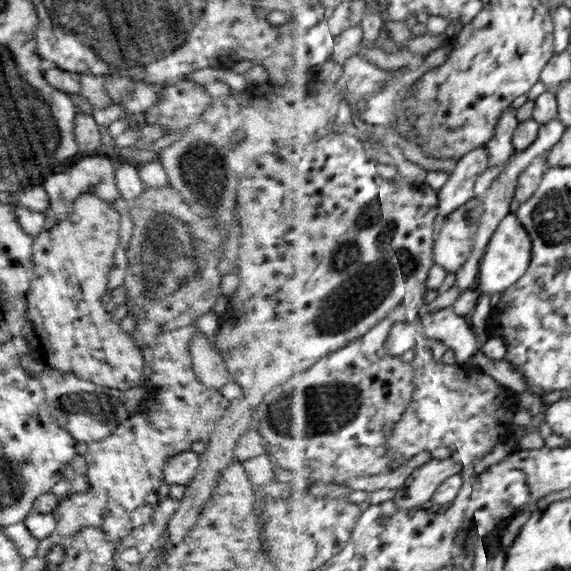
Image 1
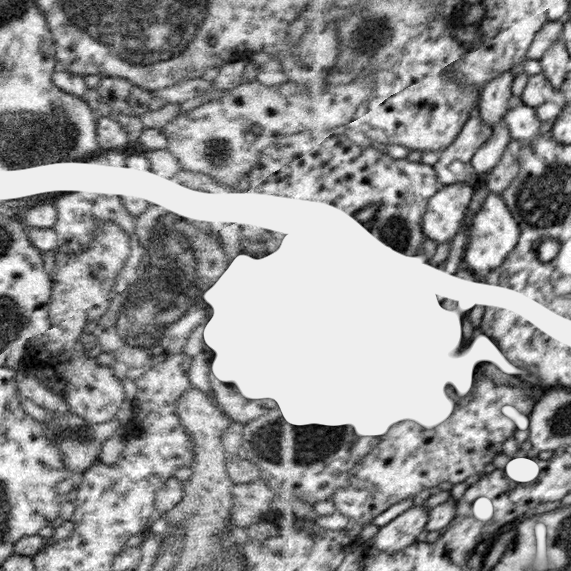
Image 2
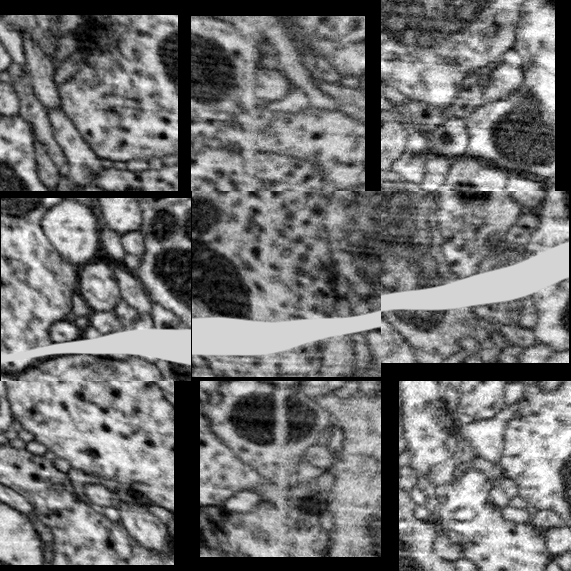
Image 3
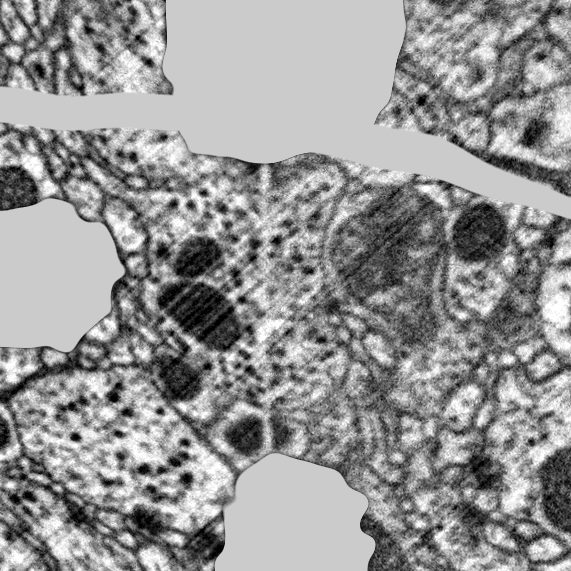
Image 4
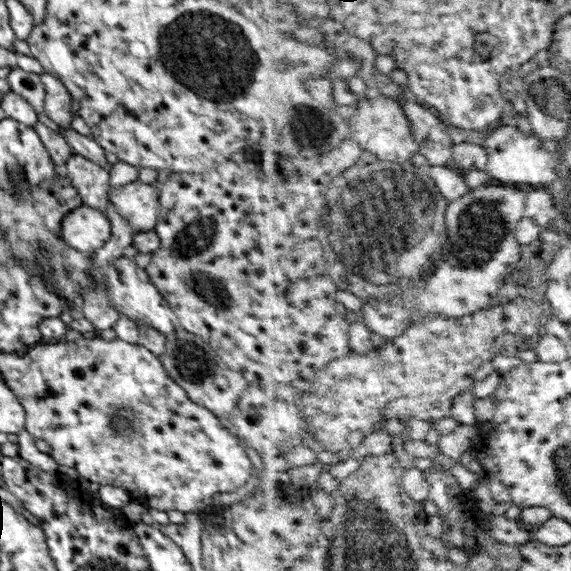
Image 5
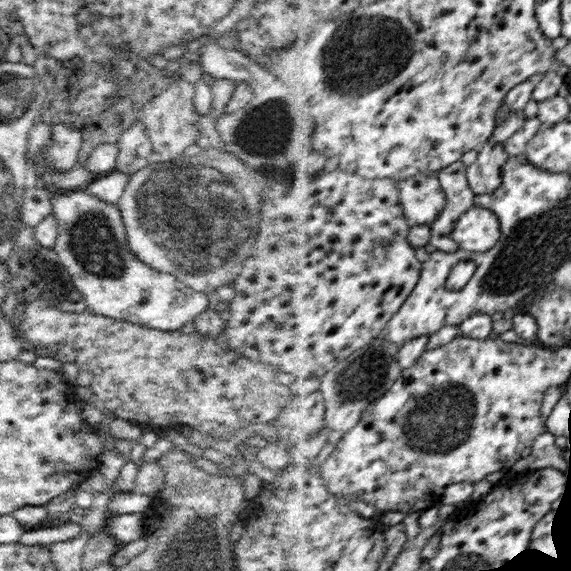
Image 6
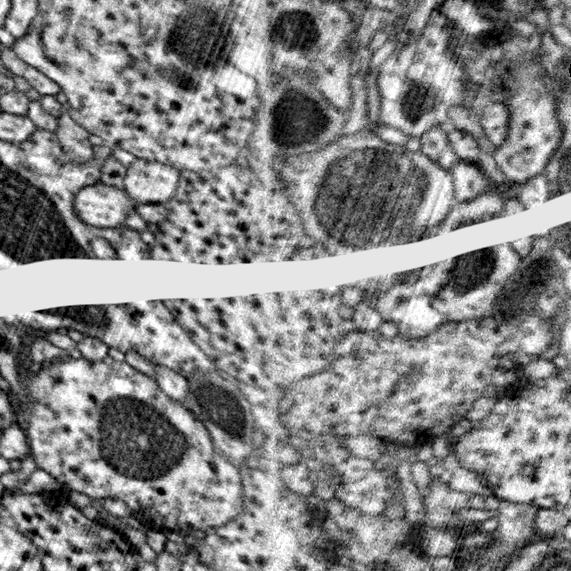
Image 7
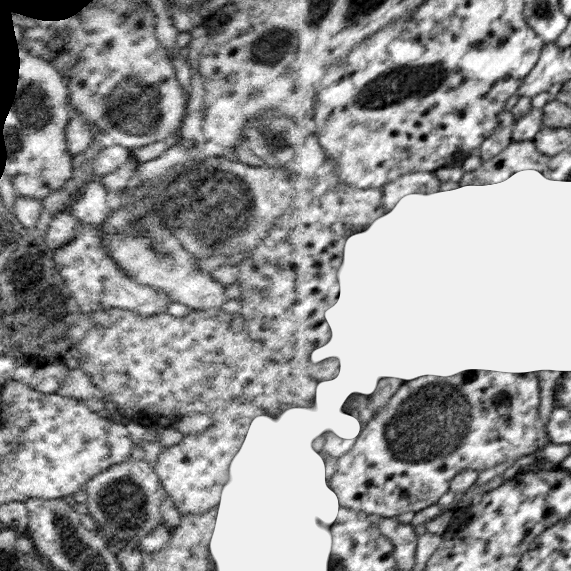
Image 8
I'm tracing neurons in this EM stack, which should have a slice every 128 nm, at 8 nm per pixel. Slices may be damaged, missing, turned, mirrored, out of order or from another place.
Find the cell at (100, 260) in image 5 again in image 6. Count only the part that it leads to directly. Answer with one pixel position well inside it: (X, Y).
(459, 198)

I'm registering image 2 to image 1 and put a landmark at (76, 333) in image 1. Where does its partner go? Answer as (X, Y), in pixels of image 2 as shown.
(66, 361)

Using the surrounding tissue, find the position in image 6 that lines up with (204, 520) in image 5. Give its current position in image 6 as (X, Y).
(366, 520)

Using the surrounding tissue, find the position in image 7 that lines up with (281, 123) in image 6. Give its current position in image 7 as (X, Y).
(286, 109)

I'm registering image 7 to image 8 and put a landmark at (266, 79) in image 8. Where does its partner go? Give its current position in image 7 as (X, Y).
(301, 63)

